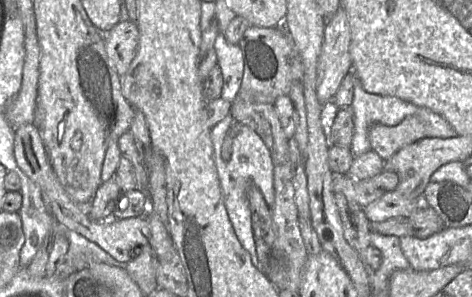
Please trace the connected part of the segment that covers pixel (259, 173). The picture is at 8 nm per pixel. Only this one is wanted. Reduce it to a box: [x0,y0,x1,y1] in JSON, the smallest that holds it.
[211,114,275,269]

